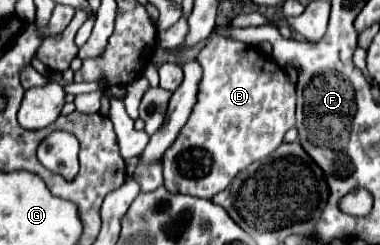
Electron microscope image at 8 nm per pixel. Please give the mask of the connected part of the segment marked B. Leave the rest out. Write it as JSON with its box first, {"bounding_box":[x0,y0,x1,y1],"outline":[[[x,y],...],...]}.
{"bounding_box":[161,35,295,199],"outline":[[[213,35],[197,61],[203,67],[199,101],[161,163],[171,193],[211,199],[241,169],[283,143],[283,135],[295,125],[295,85],[269,55],[221,35]]]}

